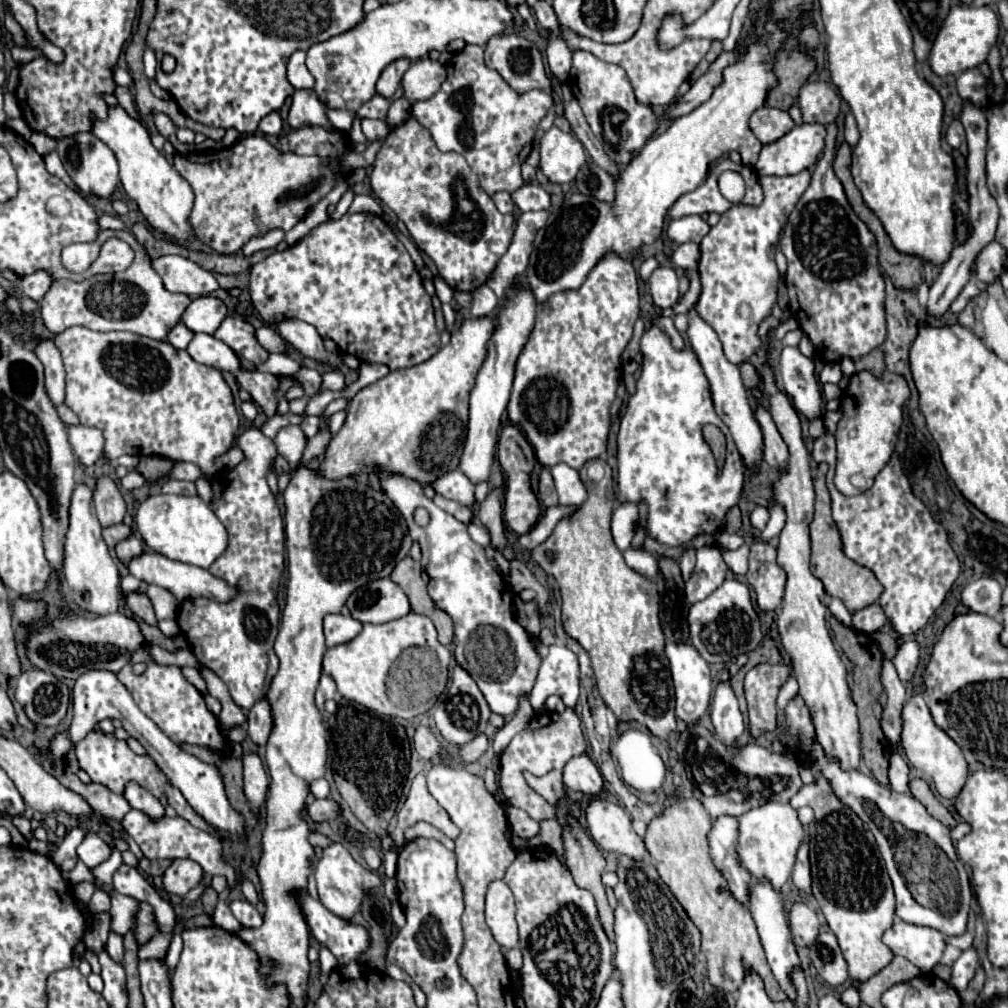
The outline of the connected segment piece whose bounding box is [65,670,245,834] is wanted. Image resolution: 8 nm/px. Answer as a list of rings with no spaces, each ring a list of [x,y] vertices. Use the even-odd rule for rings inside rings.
[[[91,670],[87,674],[81,674],[75,682],[73,688],[73,722],[69,728],[69,740],[71,748],[65,754],[65,770],[77,774],[79,772],[79,762],[75,756],[75,746],[103,720],[103,718],[117,718],[127,734],[143,744],[147,754],[155,760],[155,764],[161,768],[161,772],[167,776],[167,780],[185,796],[189,806],[211,826],[219,830],[229,830],[231,834],[243,834],[245,824],[241,814],[237,814],[231,804],[227,802],[225,788],[221,782],[221,776],[215,766],[207,766],[207,762],[199,762],[199,758],[191,758],[191,754],[183,754],[175,742],[171,742],[159,728],[157,724],[147,718],[139,706],[133,702],[129,690],[115,678],[113,672],[101,672],[101,670]]]

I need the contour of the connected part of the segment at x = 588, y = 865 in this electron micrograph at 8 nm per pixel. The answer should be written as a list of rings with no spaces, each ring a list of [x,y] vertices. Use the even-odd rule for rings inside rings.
[[[569,816],[569,826],[563,830],[565,840],[565,856],[567,866],[573,874],[573,880],[579,888],[585,888],[593,894],[597,904],[597,916],[603,924],[607,938],[613,942],[613,908],[607,902],[605,886],[601,882],[601,874],[605,870],[605,858],[601,856],[595,842],[585,834],[581,824]]]

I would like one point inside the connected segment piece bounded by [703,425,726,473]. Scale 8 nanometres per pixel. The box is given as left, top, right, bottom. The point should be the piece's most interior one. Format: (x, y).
(714, 437)

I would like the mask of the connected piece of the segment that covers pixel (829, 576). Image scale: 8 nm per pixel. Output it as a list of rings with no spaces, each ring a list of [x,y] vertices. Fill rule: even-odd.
[[[819,464],[817,480],[815,480],[815,518],[811,522],[811,546],[813,546],[811,566],[813,566],[813,574],[823,582],[825,592],[829,596],[841,598],[849,612],[857,612],[869,604],[875,604],[879,600],[879,596],[883,594],[883,586],[879,584],[879,580],[875,578],[875,574],[871,570],[867,570],[865,566],[859,566],[857,562],[853,562],[851,558],[847,558],[843,554],[841,534],[831,518],[831,498],[829,498],[829,490],[825,486],[827,468],[829,468],[827,464]]]

